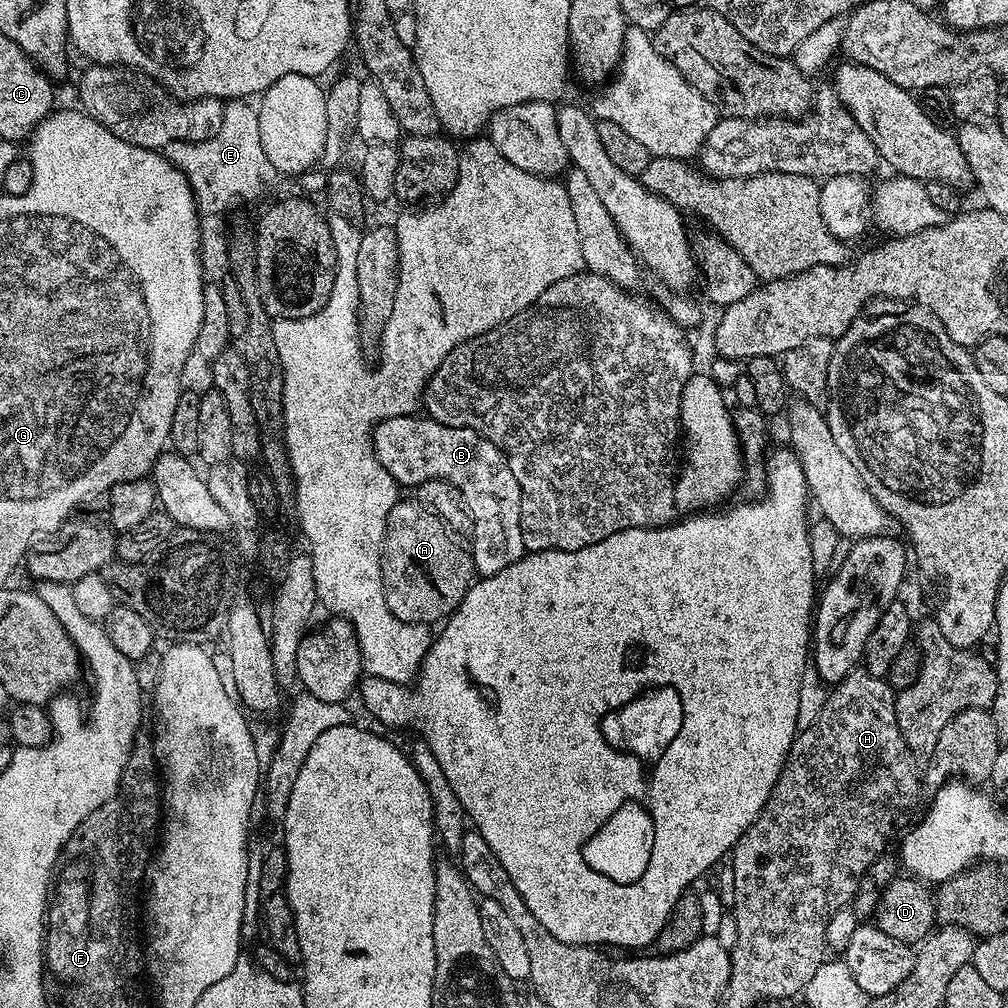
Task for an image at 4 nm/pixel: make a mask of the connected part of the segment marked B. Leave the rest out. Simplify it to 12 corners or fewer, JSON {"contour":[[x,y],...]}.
{"contour":[[419,415],[377,424],[397,485],[445,480],[466,498],[472,565],[526,555],[508,457],[472,428]]}

